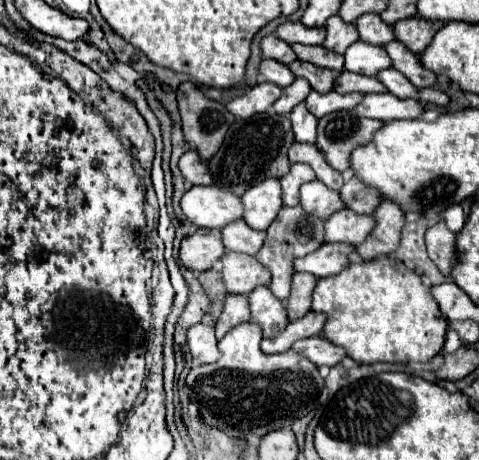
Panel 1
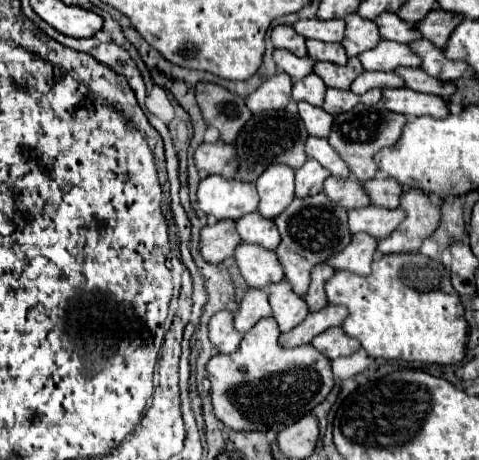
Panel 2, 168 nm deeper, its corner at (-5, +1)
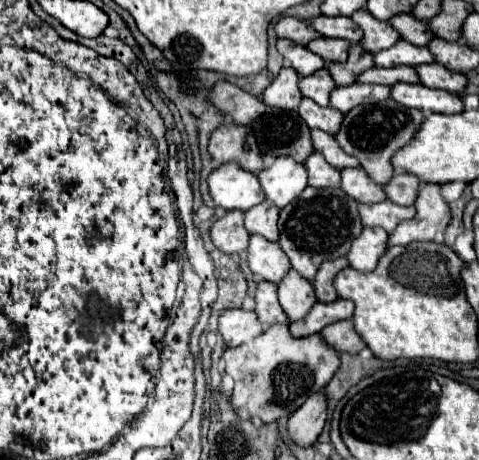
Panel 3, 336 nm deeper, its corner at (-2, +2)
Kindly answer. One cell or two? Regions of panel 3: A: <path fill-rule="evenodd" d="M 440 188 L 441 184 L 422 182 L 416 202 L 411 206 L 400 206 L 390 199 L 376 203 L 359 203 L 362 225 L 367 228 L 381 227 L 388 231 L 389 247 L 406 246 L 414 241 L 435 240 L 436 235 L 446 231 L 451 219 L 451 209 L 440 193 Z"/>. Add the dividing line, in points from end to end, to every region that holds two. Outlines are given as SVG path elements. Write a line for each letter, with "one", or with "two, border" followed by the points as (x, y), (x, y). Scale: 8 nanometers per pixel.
A: two, border (413, 205), (416, 210), (413, 216), (402, 221), (388, 234)

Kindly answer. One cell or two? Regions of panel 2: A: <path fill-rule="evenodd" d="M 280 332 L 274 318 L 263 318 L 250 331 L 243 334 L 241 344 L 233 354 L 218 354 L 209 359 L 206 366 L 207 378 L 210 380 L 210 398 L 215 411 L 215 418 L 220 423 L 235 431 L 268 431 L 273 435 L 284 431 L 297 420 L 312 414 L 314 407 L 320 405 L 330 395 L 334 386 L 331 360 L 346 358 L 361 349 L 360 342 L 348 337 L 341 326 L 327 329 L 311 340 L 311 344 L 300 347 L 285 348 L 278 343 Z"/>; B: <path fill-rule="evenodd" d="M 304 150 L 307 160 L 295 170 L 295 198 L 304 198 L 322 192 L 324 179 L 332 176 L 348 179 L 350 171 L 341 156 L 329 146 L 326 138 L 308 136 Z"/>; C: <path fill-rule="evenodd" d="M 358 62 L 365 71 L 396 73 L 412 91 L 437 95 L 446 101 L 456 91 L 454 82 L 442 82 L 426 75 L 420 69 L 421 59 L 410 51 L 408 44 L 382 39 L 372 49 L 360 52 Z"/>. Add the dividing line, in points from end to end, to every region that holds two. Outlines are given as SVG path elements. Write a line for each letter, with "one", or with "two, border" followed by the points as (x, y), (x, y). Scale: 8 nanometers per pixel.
A: two, border (309, 344), (320, 352), (330, 360)
B: two, border (307, 158), (315, 159), (330, 175)
C: two, border (419, 68), (416, 66), (399, 65), (394, 71)

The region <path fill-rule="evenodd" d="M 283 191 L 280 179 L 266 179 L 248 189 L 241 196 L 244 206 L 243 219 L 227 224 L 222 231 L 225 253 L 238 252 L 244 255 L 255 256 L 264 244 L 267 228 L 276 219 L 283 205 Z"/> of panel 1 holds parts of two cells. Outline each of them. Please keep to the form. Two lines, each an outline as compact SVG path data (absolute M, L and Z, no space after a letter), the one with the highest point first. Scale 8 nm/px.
M266 179L241 196L243 219L253 230L267 231L283 205L280 179Z
M244 219L227 224L221 231L225 253L238 252L249 256L255 256L261 250L267 236L267 231L253 230Z

